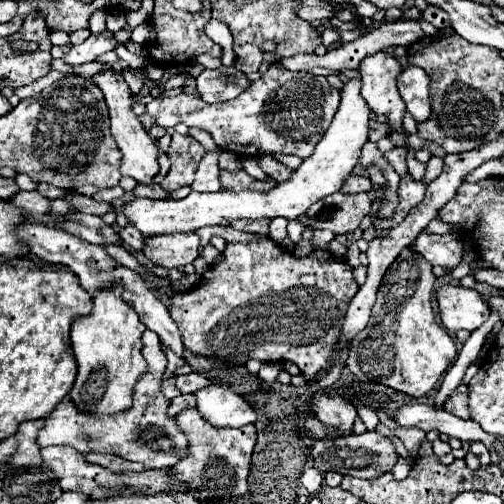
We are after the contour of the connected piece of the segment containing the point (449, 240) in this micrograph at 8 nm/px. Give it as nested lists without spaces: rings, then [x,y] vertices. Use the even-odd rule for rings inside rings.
[[[455,233],[445,235],[417,235],[413,247],[431,263],[443,269],[455,269],[463,261],[463,243]]]

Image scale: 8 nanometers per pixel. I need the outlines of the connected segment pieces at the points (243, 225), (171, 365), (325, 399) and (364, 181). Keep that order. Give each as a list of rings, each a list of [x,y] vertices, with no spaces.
[[[233,219],[231,227],[239,229],[239,231],[245,231],[245,233],[267,235],[267,231],[269,231],[269,219]]]
[[[162,344],[162,349],[167,357],[167,367],[166,367],[166,372],[163,375],[163,380],[169,379],[171,377],[174,377],[174,372],[183,367],[185,365],[185,361],[177,357],[169,347],[165,347],[165,345]]]
[[[319,395],[311,403],[313,403],[313,409],[317,413],[317,419],[325,427],[333,427],[343,437],[353,433],[353,421],[357,417],[357,411],[343,397],[339,397],[339,395]]]
[[[349,175],[341,187],[343,193],[361,193],[361,191],[371,191],[371,181],[365,175]]]

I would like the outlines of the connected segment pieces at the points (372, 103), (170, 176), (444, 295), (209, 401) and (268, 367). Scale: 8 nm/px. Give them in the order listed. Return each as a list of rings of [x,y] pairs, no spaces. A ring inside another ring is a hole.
[[[377,51],[371,57],[365,57],[359,63],[359,73],[361,73],[361,97],[367,101],[367,105],[373,109],[373,113],[389,115],[389,125],[393,133],[389,139],[397,147],[405,147],[405,137],[403,137],[403,127],[401,119],[405,113],[405,103],[397,91],[395,77],[399,75],[401,65],[399,61],[387,53],[387,51]]]
[[[175,132],[172,135],[171,147],[167,151],[171,162],[170,169],[161,186],[166,191],[175,191],[185,185],[191,185],[203,153],[205,149],[197,139],[193,139],[189,134]]]
[[[445,283],[437,289],[437,303],[441,321],[451,335],[459,329],[475,331],[489,317],[489,305],[473,289],[453,287]]]
[[[211,383],[193,393],[197,411],[213,427],[243,427],[255,423],[255,411],[227,385]]]
[[[263,363],[261,369],[259,369],[259,379],[267,385],[275,383],[277,381],[277,375],[281,371],[281,365],[279,363]]]

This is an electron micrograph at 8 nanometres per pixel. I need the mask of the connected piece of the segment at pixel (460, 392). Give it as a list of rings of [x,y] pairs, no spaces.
[[[459,385],[449,397],[447,401],[443,403],[443,409],[457,415],[457,417],[463,417],[467,419],[469,417],[469,411],[465,411],[465,391],[467,391],[467,385]]]

